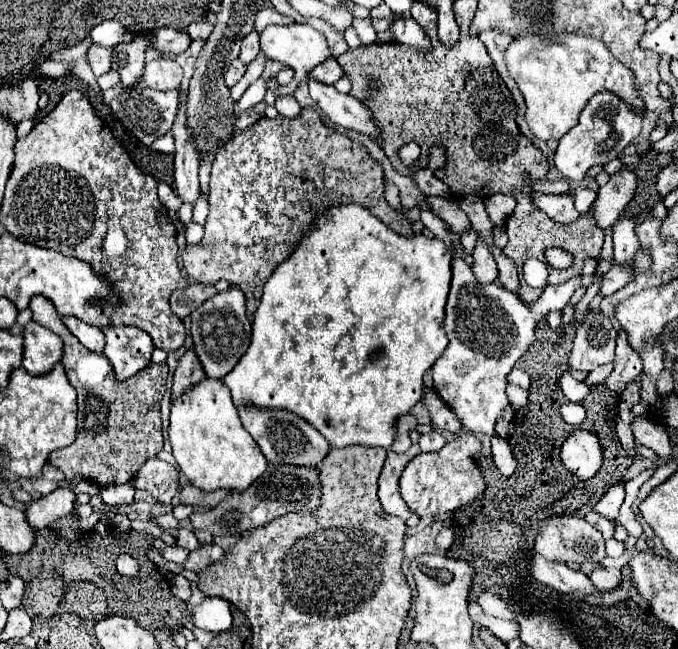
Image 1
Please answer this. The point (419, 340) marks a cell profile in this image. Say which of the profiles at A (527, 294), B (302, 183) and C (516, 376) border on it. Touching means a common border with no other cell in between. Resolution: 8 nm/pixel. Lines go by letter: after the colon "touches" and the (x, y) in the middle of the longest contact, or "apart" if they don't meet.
A: apart
B: touches (313, 227)
C: apart

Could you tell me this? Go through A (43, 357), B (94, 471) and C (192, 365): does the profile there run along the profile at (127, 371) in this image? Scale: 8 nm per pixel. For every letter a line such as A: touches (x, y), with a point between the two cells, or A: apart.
A: apart
B: touches (114, 372)
C: apart

